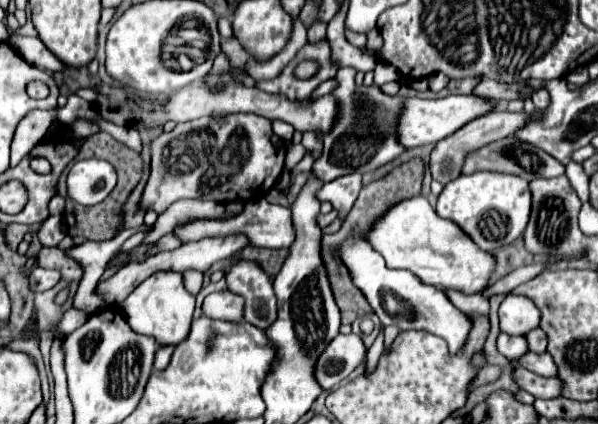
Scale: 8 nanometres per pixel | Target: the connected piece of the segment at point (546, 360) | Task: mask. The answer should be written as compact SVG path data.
M528 352L528 354L524 354L524 358L518 358L516 362L518 362L522 368L532 370L532 372L538 374L538 376L546 376L546 378L556 376L556 364L554 364L552 356L546 354L546 352L544 352L544 354Z

